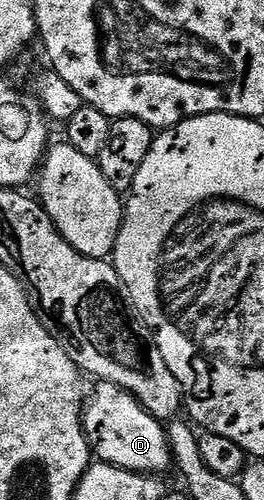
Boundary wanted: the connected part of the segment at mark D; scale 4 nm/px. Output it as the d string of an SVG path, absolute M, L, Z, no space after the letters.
M98 381L95 386L94 398L91 401L89 398L82 419L93 456L99 462L133 473L165 474L165 469L171 468L172 456L163 422L153 417L128 391L116 387L116 383Z

